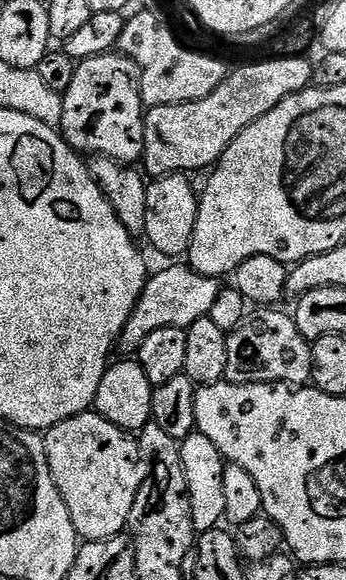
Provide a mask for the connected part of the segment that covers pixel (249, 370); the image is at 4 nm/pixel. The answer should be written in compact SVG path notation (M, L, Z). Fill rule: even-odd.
M279 307L260 308L228 333L229 363L225 367L226 380L235 385L280 381L296 387L306 386L311 381L312 342L306 341L301 331L297 331L294 316L290 312L282 313L281 310Z

